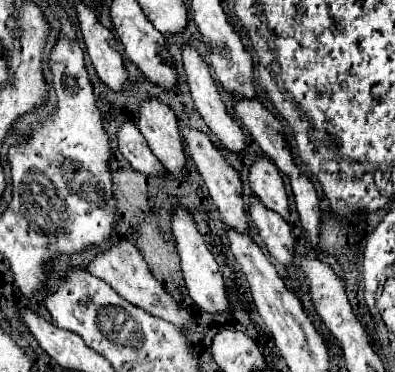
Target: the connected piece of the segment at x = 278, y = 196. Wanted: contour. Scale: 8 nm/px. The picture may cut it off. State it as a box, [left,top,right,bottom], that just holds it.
[249,157,291,223]

